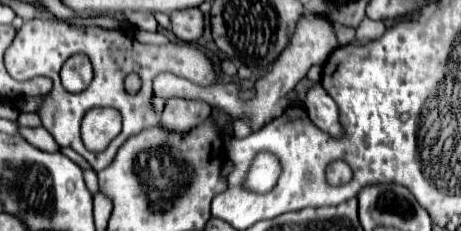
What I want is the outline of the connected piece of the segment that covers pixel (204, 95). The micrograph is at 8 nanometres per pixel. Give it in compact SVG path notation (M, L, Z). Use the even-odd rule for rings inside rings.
M301 16L299 22L297 22L297 26L295 26L295 32L291 36L291 42L279 54L279 58L273 62L273 68L263 78L255 80L257 96L253 100L241 100L239 98L241 82L235 82L235 80L221 82L221 84L209 86L209 88L203 88L203 86L191 84L189 80L183 80L179 76L173 76L173 74L159 74L153 80L153 90L155 90L155 96L161 96L165 100L167 98L187 98L187 100L207 102L211 108L219 108L219 110L227 112L231 118L235 118L235 120L249 122L251 124L251 130L257 132L265 124L269 124L271 120L275 120L275 118L283 114L289 106L287 93L294 89L297 82L307 74L307 70L313 64L325 64L325 60L331 56L331 52L337 46L339 46L339 42L337 42L337 36L335 36L335 30L333 30L331 20L327 20L323 16L313 16L313 18Z

